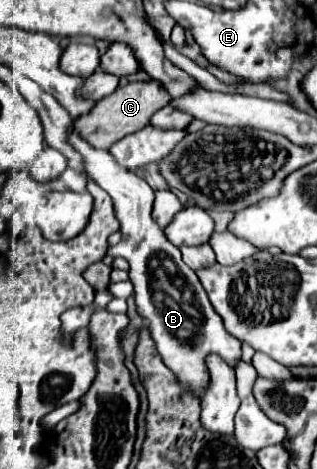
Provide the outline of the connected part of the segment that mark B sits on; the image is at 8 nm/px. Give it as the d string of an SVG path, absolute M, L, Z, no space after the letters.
M69 129L69 143L81 155L87 175L113 199L115 215L127 239L119 245L109 247L107 255L122 257L131 263L131 283L135 285L137 311L143 319L149 319L149 329L157 351L163 357L163 363L175 373L175 377L187 391L201 393L207 387L209 377L205 355L219 353L233 367L241 357L241 343L225 331L223 321L209 303L195 271L183 263L181 251L167 241L163 229L153 221L153 189L133 171L119 167L109 151L95 149L73 129Z

